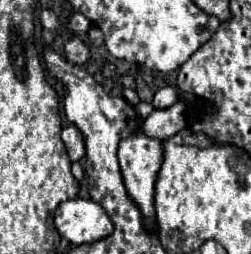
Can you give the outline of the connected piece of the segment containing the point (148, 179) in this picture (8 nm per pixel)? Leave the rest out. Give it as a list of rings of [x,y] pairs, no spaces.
[[[141,130],[123,138],[119,142],[119,164],[121,164],[121,174],[127,186],[127,192],[135,200],[135,204],[141,208],[147,228],[155,228],[155,206],[153,206],[153,194],[155,194],[155,178],[163,162],[163,146],[157,138],[145,136]]]

